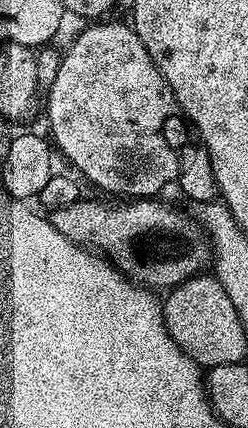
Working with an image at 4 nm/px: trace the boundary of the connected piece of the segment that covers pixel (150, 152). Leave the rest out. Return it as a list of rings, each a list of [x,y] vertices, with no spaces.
[[[98,20],[87,30],[82,30],[78,34],[78,39],[64,50],[62,54],[62,63],[56,72],[56,78],[52,82],[49,89],[45,91],[44,102],[46,98],[46,118],[50,121],[50,134],[53,145],[91,182],[94,186],[107,186],[110,190],[115,190],[118,196],[125,196],[127,199],[136,198],[154,198],[166,185],[173,183],[178,177],[178,156],[179,151],[170,147],[170,142],[166,139],[166,134],[162,129],[166,126],[166,121],[173,114],[176,114],[176,103],[174,94],[168,88],[168,84],[164,80],[164,76],[160,76],[160,72],[156,68],[156,64],[152,64],[152,56],[148,56],[148,48],[144,48],[144,44],[140,40],[140,36],[136,36],[133,25],[122,22],[106,22],[110,20]]]

